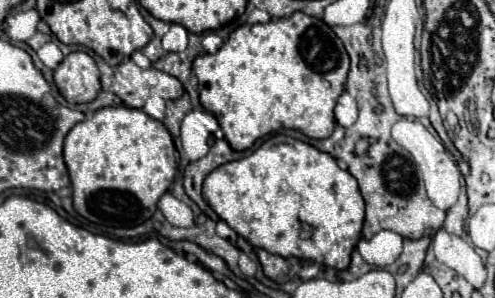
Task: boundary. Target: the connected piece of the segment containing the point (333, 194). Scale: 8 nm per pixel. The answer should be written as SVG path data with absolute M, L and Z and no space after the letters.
M274 135L248 157L216 167L204 179L202 195L214 213L238 235L242 235L252 247L266 249L268 253L280 257L298 257L318 261L326 267L346 269L350 265L350 253L360 241L364 223L364 199L356 179L348 171L340 169L332 155L322 153L316 147L288 135Z

